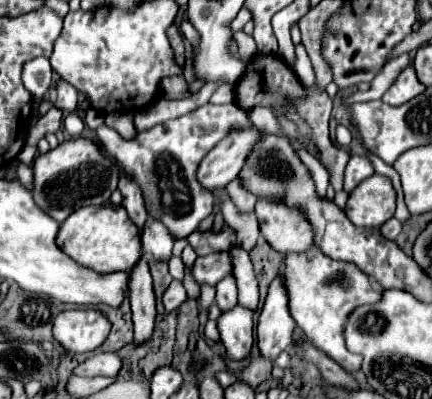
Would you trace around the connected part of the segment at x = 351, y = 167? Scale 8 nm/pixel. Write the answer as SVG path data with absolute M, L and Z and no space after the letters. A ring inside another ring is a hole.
M353 155L347 163L347 169L345 169L345 179L343 179L343 189L347 193L351 193L363 179L367 179L369 175L373 175L373 165L369 163L369 159L365 157L357 157Z

